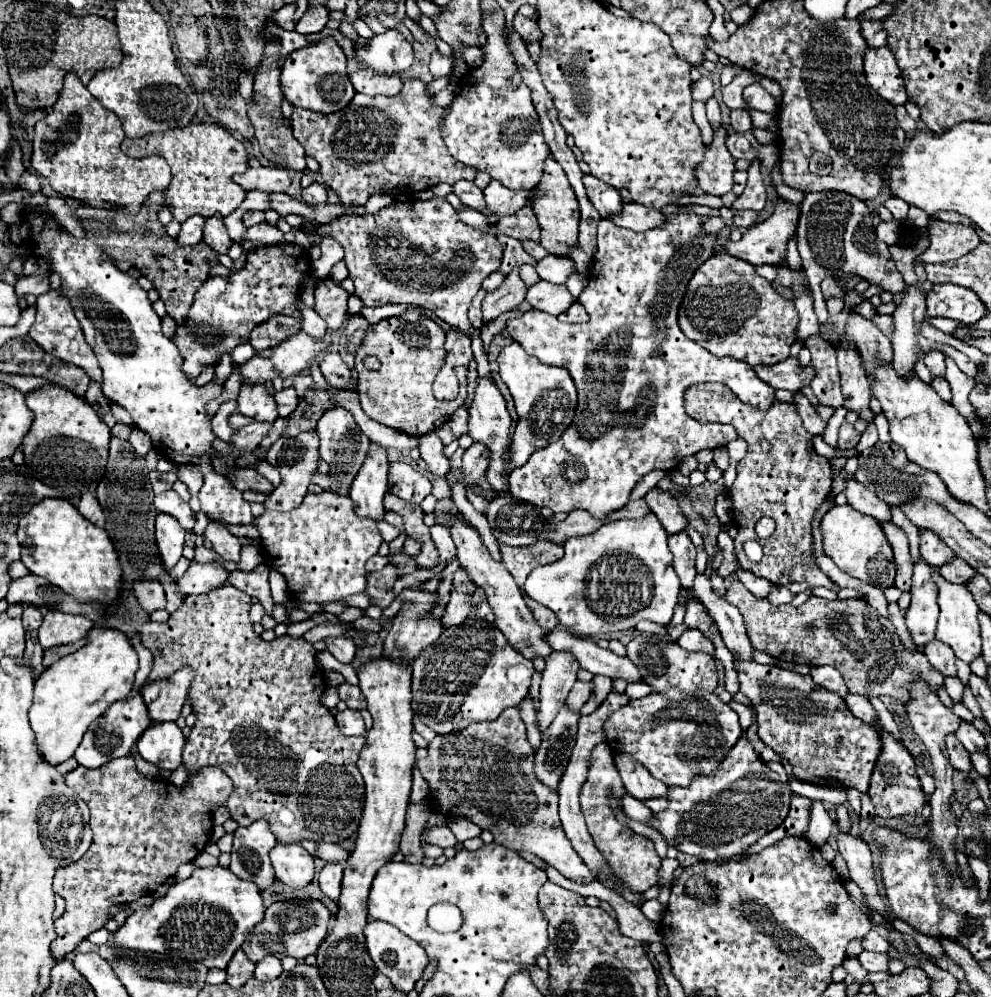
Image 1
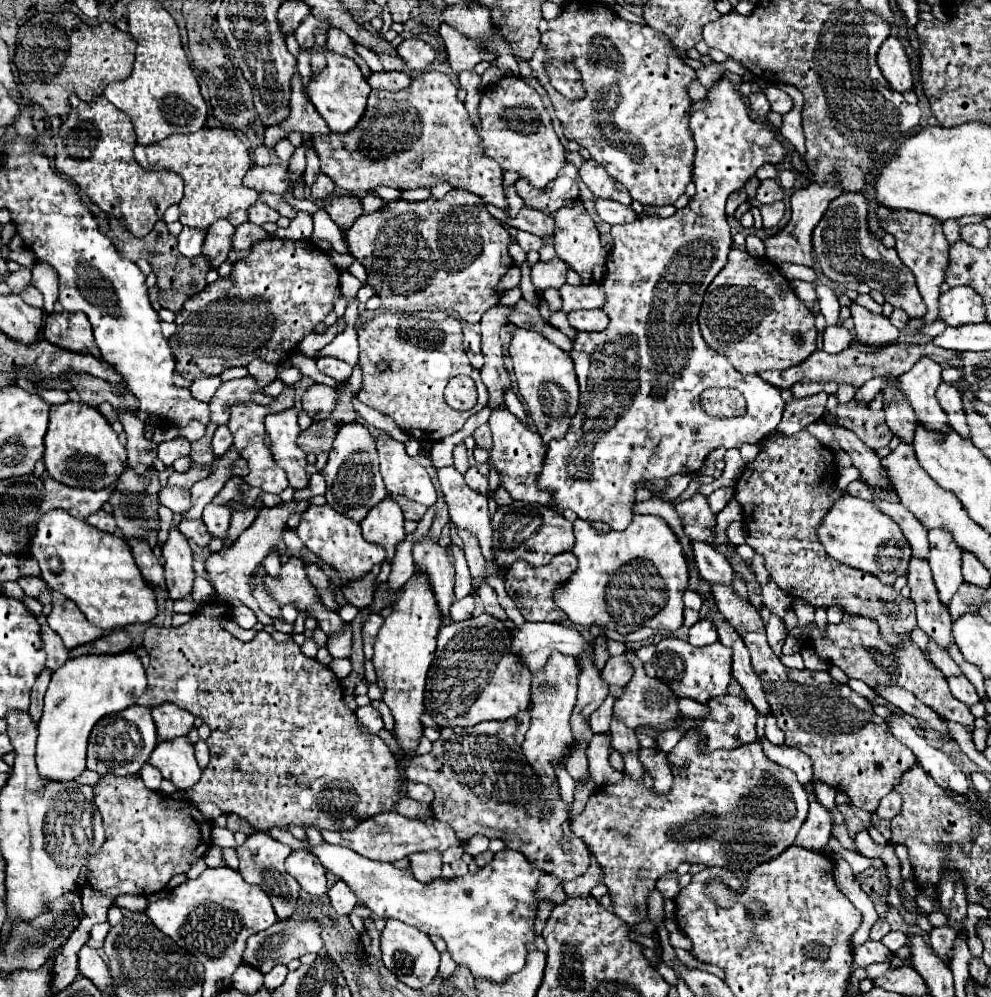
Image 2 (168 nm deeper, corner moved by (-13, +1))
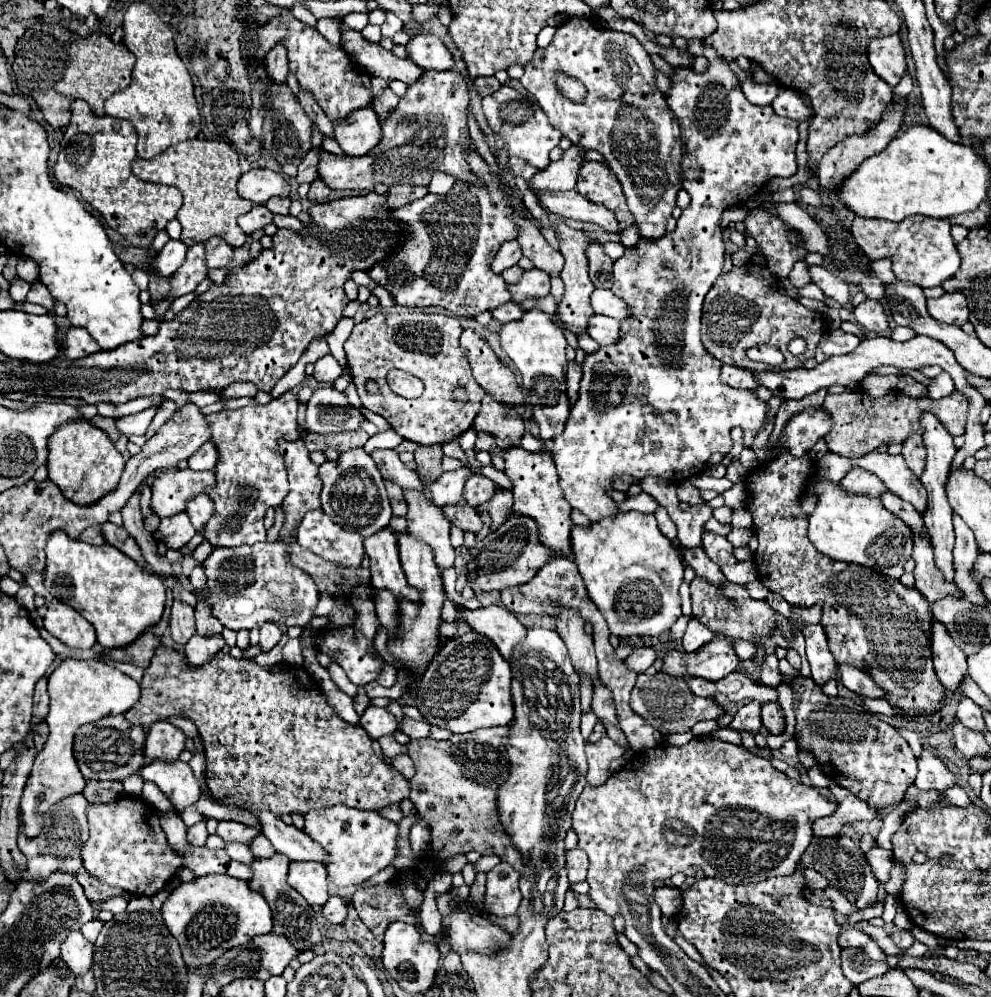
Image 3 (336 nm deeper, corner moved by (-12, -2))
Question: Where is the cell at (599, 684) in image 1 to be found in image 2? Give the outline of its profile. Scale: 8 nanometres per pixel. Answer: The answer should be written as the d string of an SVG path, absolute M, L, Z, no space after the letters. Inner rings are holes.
M609 694L605 698L605 702L601 704L601 708L597 712L593 712L591 726L593 726L595 734L603 734L603 732L609 730L609 722L611 722L611 714L613 714L613 704L615 704L615 698Z

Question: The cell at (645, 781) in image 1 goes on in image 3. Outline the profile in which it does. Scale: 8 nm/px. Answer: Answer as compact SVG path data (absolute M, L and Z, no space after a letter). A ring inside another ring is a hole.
M596 681L596 685L594 685L592 709L594 709L594 713L596 713L598 719L608 719L610 723L616 723L616 711L614 711L612 691L602 681Z

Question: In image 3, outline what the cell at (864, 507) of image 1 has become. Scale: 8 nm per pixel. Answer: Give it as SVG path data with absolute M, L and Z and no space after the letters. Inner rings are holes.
M922 537L914 539L912 557L916 561L916 569L914 569L916 585L914 587L924 595L924 599L928 603L936 603L948 595L956 597L956 599L964 597L964 593L958 589L958 585L954 581L946 581L944 575L940 573L940 569L936 567L932 547L926 539L922 539Z

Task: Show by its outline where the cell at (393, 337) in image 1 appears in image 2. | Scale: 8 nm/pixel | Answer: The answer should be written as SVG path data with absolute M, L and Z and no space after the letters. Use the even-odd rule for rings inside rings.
M383 312L371 320L365 320L357 330L357 336L359 362L363 368L363 386L357 398L373 410L387 414L409 436L423 442L443 440L445 436L461 430L465 420L487 404L485 384L479 378L479 370L471 366L463 350L461 324L455 316L447 312ZM381 362L387 362L389 368L381 370ZM457 374L467 374L477 384L477 404L465 412L453 410L443 398L447 382Z

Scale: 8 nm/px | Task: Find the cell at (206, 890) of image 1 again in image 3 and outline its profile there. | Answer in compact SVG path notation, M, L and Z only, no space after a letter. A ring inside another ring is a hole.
M204 875L190 883L180 883L166 899L162 907L162 917L176 937L182 957L188 963L192 981L196 969L212 965L224 951L248 943L256 935L266 935L272 931L272 911L260 893L248 887L248 881L228 877L228 875Z

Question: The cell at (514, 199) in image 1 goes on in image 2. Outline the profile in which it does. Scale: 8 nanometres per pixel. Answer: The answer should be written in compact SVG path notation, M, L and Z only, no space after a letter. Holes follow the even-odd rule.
M567 164L565 170L561 170L561 174L557 174L557 178L541 190L529 186L525 178L519 178L515 182L515 190L523 198L525 206L531 206L543 214L553 214L555 210L565 206L567 200L573 200L579 196L577 168L573 164Z

